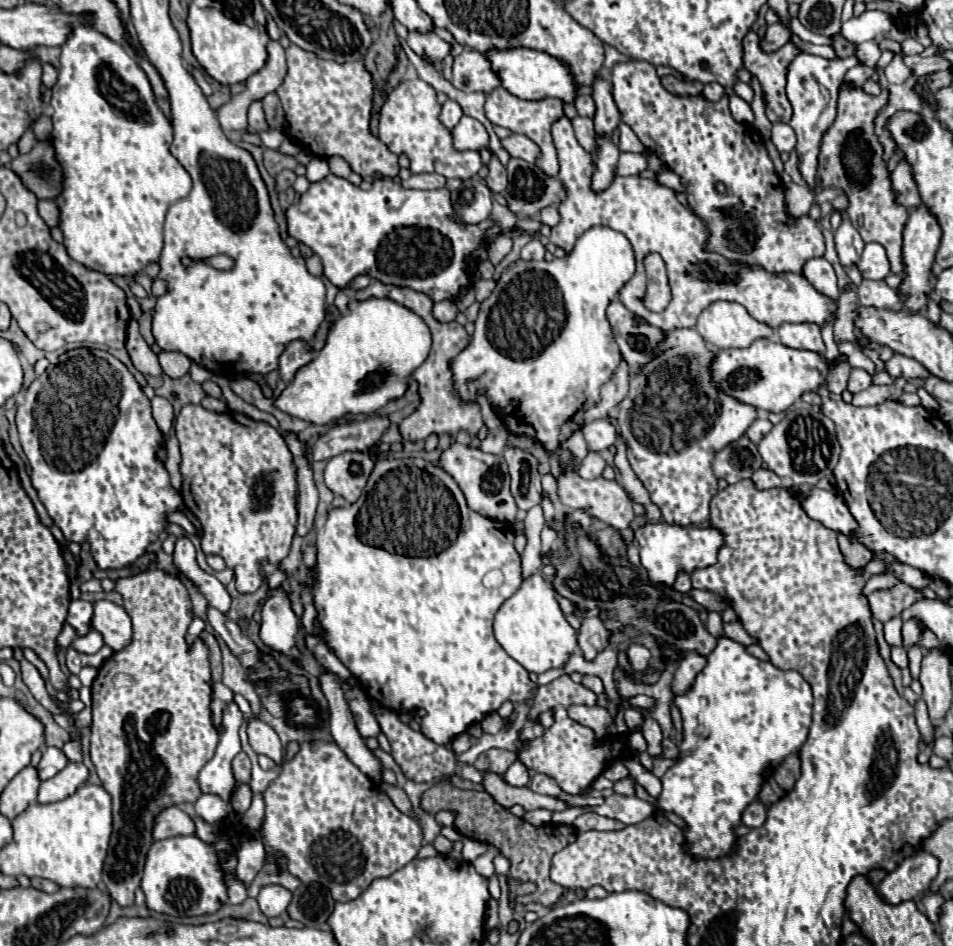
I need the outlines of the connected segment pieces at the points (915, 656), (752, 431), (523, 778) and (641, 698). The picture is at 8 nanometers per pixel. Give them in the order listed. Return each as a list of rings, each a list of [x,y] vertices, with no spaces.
[[[912,646],[907,649],[909,659],[909,670],[913,679],[918,679],[921,670],[921,661],[924,657],[924,649]]]
[[[758,418],[758,420],[746,430],[746,436],[748,436],[754,444],[758,444],[758,442],[762,440],[762,436],[768,434],[770,430],[772,430],[772,422],[766,420],[766,418]]]
[[[514,762],[504,774],[502,774],[502,778],[508,782],[508,784],[512,784],[512,786],[526,786],[526,782],[528,782],[528,768],[522,764],[522,762]]]
[[[638,694],[638,696],[632,696],[632,698],[628,698],[628,704],[632,706],[632,708],[642,708],[644,712],[650,712],[652,710],[652,700],[650,700],[650,696],[644,696],[644,694]]]

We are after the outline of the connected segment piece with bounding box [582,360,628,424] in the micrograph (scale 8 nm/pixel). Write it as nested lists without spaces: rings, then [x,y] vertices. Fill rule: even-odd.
[[[620,360],[618,368],[612,372],[610,380],[602,384],[598,402],[592,404],[592,406],[584,412],[584,416],[582,416],[582,418],[584,418],[584,424],[616,412],[618,402],[626,396],[626,390],[628,390],[628,364],[626,364],[624,360]]]

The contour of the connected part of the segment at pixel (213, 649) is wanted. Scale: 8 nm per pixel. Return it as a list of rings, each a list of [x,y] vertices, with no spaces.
[[[202,631],[199,635],[202,639],[208,639],[208,648],[210,650],[210,665],[211,665],[211,676],[213,683],[220,682],[222,679],[222,656],[218,645],[218,642],[214,635]]]

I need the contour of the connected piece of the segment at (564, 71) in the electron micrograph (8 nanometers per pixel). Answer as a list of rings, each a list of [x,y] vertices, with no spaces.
[[[512,48],[512,50],[502,50],[502,52],[492,50],[492,52],[486,52],[486,56],[490,58],[494,72],[498,72],[498,76],[502,78],[502,86],[518,98],[538,100],[538,98],[552,96],[552,98],[560,98],[566,104],[574,102],[576,98],[578,84],[568,64],[564,64],[560,58],[554,58],[540,50],[530,50],[530,48]]]

